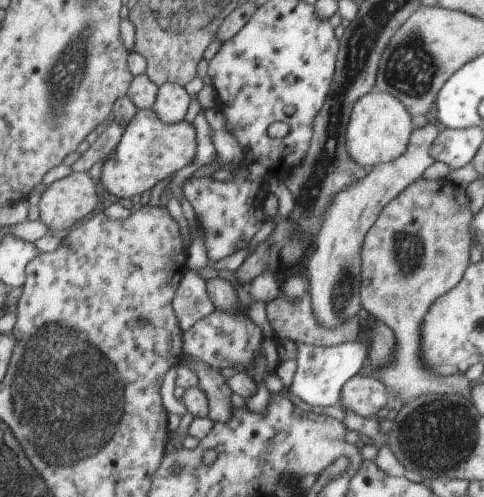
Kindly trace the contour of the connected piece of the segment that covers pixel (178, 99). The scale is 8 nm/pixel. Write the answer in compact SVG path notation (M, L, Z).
M167 82L159 87L152 110L163 123L176 124L185 120L190 101L185 87Z

